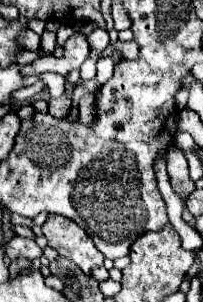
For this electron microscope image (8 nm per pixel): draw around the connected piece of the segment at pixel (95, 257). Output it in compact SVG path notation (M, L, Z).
M47 215L41 231L47 237L47 243L61 257L71 259L83 273L103 265L105 257L101 257L101 251L93 245L93 239L77 223L61 215Z

